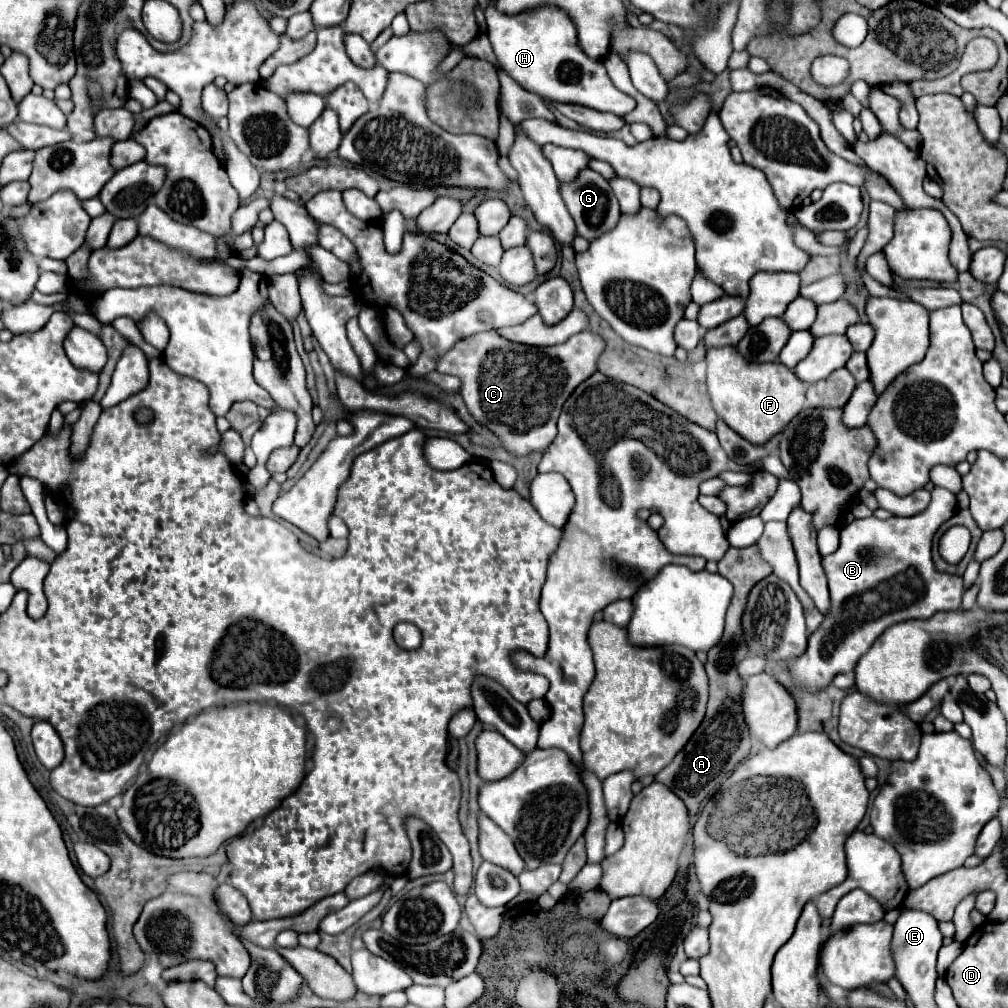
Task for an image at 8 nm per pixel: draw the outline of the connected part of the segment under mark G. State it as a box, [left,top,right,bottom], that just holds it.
[560,169,620,241]

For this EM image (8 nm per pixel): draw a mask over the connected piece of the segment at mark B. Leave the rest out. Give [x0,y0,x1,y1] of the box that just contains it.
[788,487,964,693]

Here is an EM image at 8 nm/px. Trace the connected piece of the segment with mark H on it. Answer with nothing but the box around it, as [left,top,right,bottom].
[484,7,636,115]

